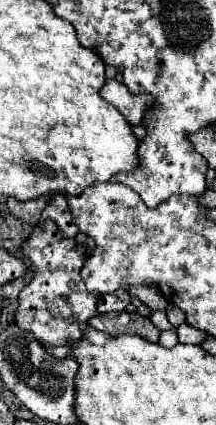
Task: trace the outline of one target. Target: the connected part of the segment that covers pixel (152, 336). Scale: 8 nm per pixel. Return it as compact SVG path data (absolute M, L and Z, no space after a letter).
M128 311L112 313L114 315L112 319L108 315L110 313L96 315L88 321L88 325L92 325L94 329L104 329L110 335L136 333L136 335L142 335L144 339L148 339L148 341L158 341L158 337L160 337L160 329L148 317L144 317L140 313L128 313Z

